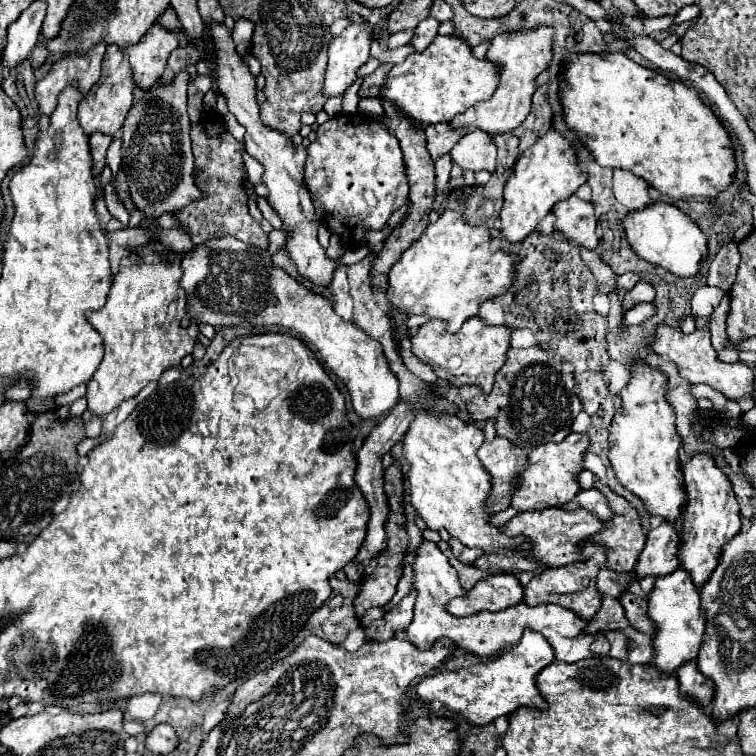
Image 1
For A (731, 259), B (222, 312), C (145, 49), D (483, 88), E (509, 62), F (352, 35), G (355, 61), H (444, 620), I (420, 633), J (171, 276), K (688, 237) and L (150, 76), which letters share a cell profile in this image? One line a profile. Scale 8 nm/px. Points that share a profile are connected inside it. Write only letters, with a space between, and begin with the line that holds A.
A
B
C L
D
E
F G
H I
J
K

